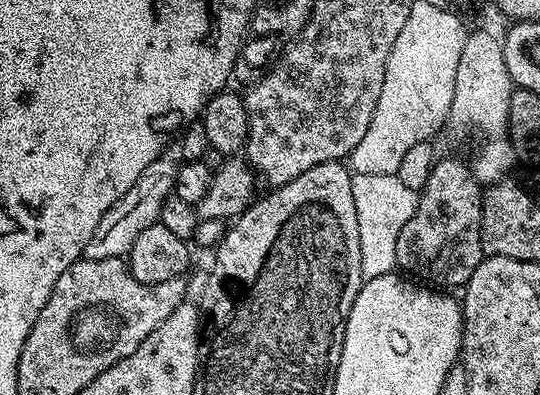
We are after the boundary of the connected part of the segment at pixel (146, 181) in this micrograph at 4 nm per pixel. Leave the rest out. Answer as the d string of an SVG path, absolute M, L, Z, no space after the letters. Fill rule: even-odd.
M158 159L153 161L147 171L143 171L143 175L139 175L139 179L135 179L135 183L127 191L127 195L123 195L117 202L110 207L107 215L103 215L103 219L99 219L99 227L95 227L95 235L91 235L91 239L87 243L84 259L107 259L108 257L124 258L131 251L131 247L135 243L135 239L139 239L142 231L147 231L147 227L158 224L161 208L163 203L173 193L173 184L177 178L177 165L174 162L165 161L166 159Z

